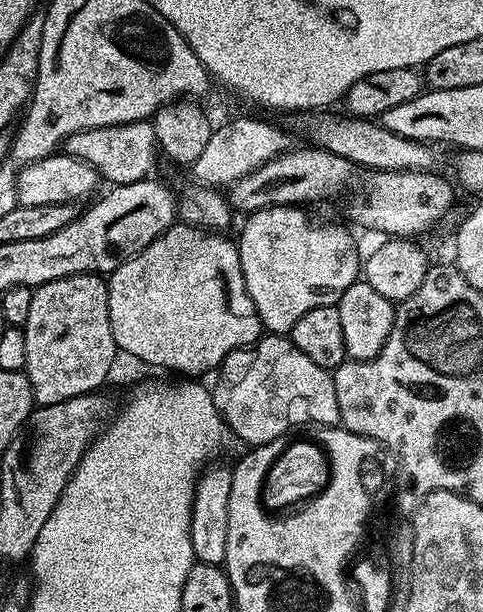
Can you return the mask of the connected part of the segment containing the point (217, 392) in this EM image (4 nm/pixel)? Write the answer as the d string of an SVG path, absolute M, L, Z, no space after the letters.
M272 333L262 334L253 346L232 351L222 361L216 375L217 384L212 384L211 390L217 412L224 419L226 428L232 434L234 431L243 442L249 443L245 445L250 448L275 441L280 435L288 435L294 429L304 429L310 425L336 427L341 422L339 401L335 401L335 381L330 368L315 365L311 357L306 357L295 346L292 338Z

